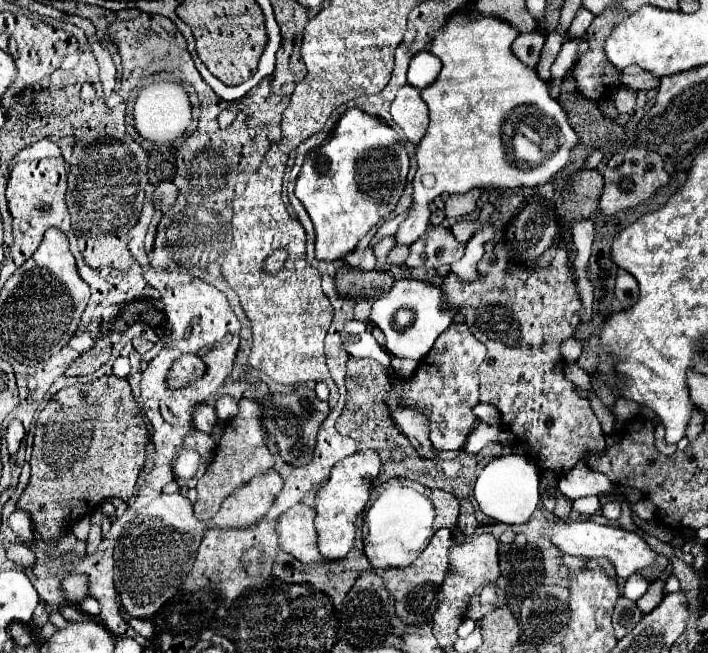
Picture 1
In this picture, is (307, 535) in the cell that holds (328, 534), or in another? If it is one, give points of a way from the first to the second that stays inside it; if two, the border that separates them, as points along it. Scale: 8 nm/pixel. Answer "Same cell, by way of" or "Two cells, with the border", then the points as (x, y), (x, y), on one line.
Two cells, with the border (315, 509), (315, 528), (317, 529), (318, 534), (318, 547), (320, 553), (325, 558), (328, 558), (332, 561)

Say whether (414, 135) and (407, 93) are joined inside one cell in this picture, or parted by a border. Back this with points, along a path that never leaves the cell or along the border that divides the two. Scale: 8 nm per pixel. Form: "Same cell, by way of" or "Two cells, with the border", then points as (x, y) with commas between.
Same cell, by way of (414, 98)

